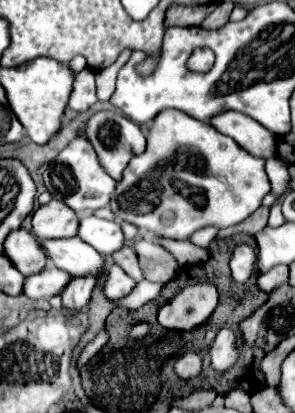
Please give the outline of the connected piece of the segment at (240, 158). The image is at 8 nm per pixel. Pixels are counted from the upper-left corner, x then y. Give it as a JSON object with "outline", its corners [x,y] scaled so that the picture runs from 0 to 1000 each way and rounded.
{"outline":[[[556,266],[542,271],[502,315],[495,368],[454,378],[393,450],[373,484],[373,508],[400,538],[441,538],[481,557],[508,557],[556,576],[631,581],[692,547],[773,552],[834,533],[915,465],[915,441],[895,412],[895,383],[868,383],[814,358],[773,329],[753,329],[712,295],[651,291],[624,271]]]}

